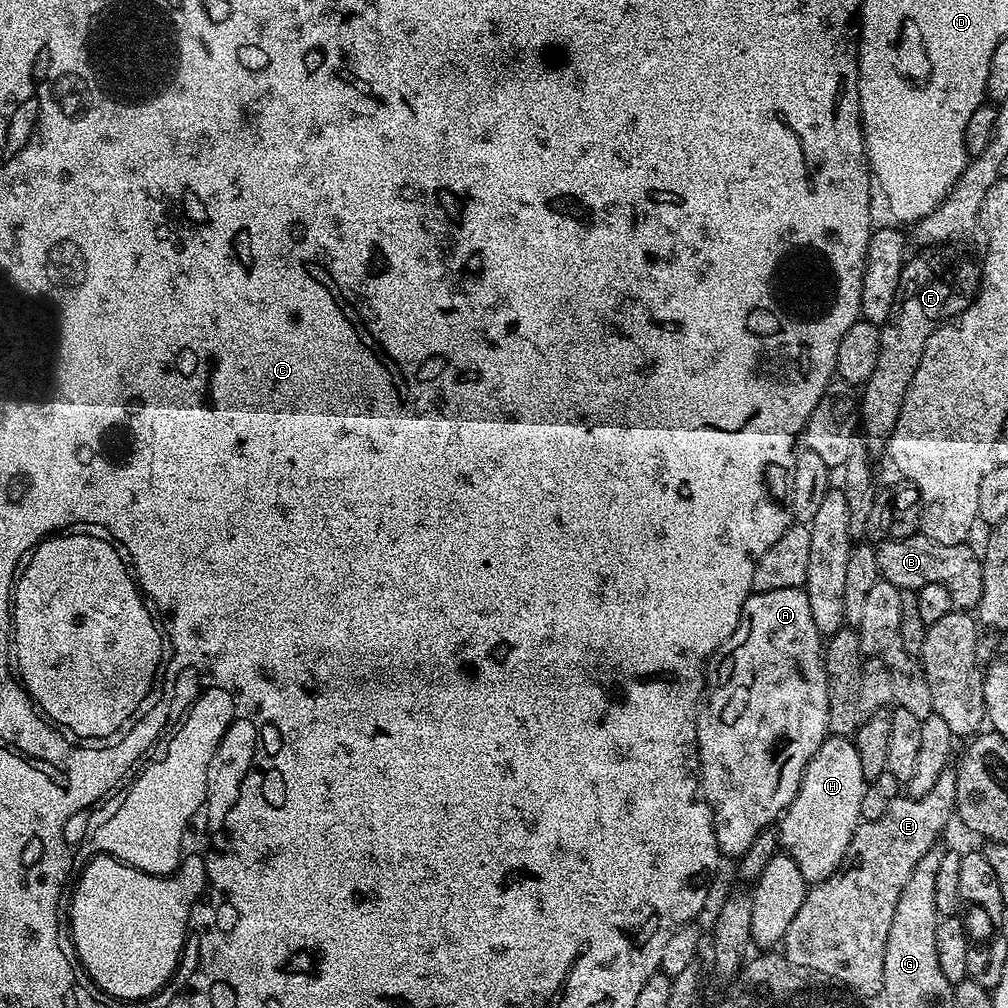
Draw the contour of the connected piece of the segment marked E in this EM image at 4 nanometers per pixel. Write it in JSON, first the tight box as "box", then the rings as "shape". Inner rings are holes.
{"box":[782,770,956,988],"shape":[[[949,770],[938,778],[938,786],[930,794],[919,798],[896,796],[882,818],[860,823],[848,847],[848,865],[820,884],[811,885],[798,914],[794,914],[794,922],[790,922],[782,941],[789,965],[793,969],[811,966],[830,972],[836,984],[847,981],[884,988],[886,942],[890,922],[894,922],[894,906],[898,906],[902,886],[910,882],[918,858],[937,847],[936,839],[948,819],[953,819],[955,810],[956,773]]]}

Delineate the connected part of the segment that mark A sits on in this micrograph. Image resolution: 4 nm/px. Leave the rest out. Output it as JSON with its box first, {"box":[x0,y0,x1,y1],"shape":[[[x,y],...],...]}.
{"box":[696,588,829,858],"shape":[[[803,588],[770,590],[769,592],[753,591],[744,603],[740,625],[708,662],[704,694],[696,718],[696,750],[698,753],[700,792],[712,812],[712,825],[714,826],[716,841],[725,857],[739,858],[744,856],[746,850],[750,850],[750,842],[754,842],[754,838],[758,838],[761,830],[773,827],[780,817],[787,812],[790,802],[794,802],[794,798],[798,794],[798,786],[802,782],[802,774],[806,770],[810,758],[814,758],[818,746],[822,746],[827,735],[829,735],[828,679],[824,669],[822,637],[818,626],[814,624],[814,614],[810,614],[810,598],[805,594]]]}

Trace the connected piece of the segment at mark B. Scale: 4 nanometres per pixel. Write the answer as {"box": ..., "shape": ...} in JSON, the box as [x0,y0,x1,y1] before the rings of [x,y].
{"box":[876,534,983,610],"shape":[[[923,534],[910,538],[891,538],[883,541],[876,548],[878,570],[886,582],[898,586],[901,590],[915,590],[930,582],[938,582],[950,590],[953,605],[960,610],[976,610],[982,598],[983,566],[981,557],[967,543],[954,546],[942,546]]]}

